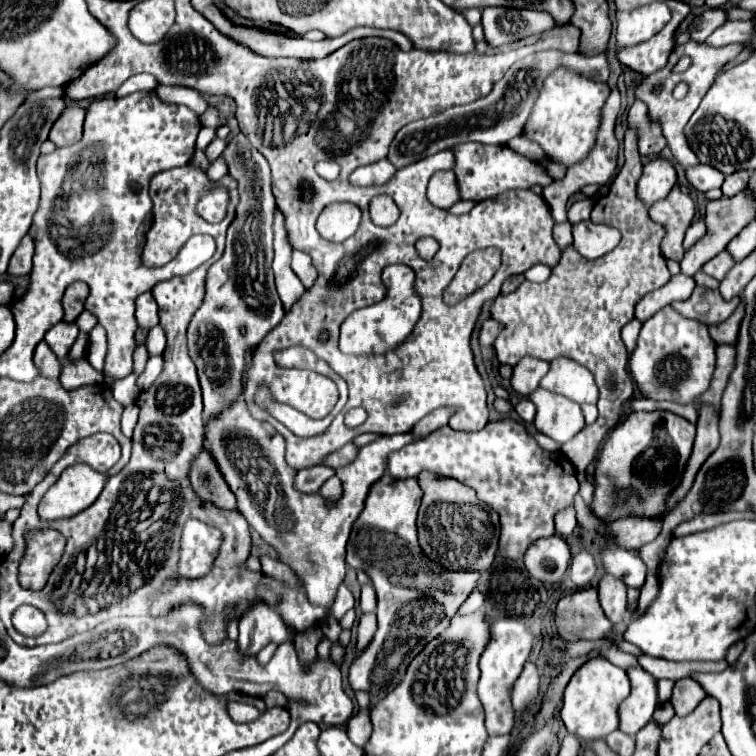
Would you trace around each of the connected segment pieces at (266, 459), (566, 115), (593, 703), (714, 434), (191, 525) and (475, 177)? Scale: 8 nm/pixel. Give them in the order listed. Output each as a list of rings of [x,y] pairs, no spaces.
[[[246,366],[242,376],[242,392],[236,398],[236,404],[220,412],[220,416],[208,420],[208,424],[204,426],[204,446],[208,448],[208,452],[212,452],[212,456],[216,456],[216,464],[220,464],[224,480],[228,480],[228,488],[232,488],[232,494],[236,496],[236,508],[244,514],[248,524],[262,536],[266,544],[270,544],[278,552],[278,558],[284,560],[302,578],[308,600],[312,600],[312,604],[316,606],[326,608],[326,616],[320,628],[332,642],[330,658],[340,666],[346,650],[338,640],[342,628],[338,620],[332,620],[332,604],[336,598],[336,588],[344,582],[344,556],[350,528],[364,508],[364,498],[370,486],[384,474],[384,456],[414,442],[414,436],[382,436],[372,444],[360,448],[352,464],[336,470],[338,478],[342,480],[342,496],[338,498],[338,502],[332,504],[320,494],[304,494],[296,490],[296,470],[292,472],[292,468],[284,460],[286,442],[282,434],[274,430],[274,426],[270,426],[268,422],[256,422],[250,416],[244,400],[244,384]]]
[[[560,68],[546,78],[540,98],[536,100],[532,116],[524,128],[524,136],[538,142],[552,160],[572,166],[592,148],[600,124],[600,108],[604,106],[608,94],[608,84],[594,82],[576,72]]]
[[[598,656],[584,662],[570,678],[564,690],[564,704],[560,716],[566,724],[566,730],[578,736],[584,742],[606,738],[618,728],[618,704],[630,694],[630,680],[626,672],[606,658]]]
[[[704,406],[704,408],[700,408],[700,414],[698,414],[698,432],[696,432],[696,440],[694,440],[694,450],[684,468],[684,480],[680,482],[680,488],[676,488],[676,492],[672,492],[672,500],[668,500],[668,508],[658,516],[660,520],[664,518],[666,512],[670,512],[686,496],[686,492],[690,490],[690,486],[694,482],[696,472],[704,464],[704,460],[718,448],[718,440],[720,440],[718,414],[714,408]]]
[[[188,520],[182,532],[180,546],[180,574],[186,578],[203,577],[212,570],[218,548],[224,540],[222,530],[200,520]]]
[[[460,144],[456,148],[450,148],[454,154],[454,174],[456,174],[456,184],[460,192],[460,200],[472,200],[472,202],[482,202],[492,196],[498,196],[506,190],[514,188],[530,188],[532,184],[548,186],[552,178],[548,172],[536,164],[534,160],[514,152],[512,148],[500,144],[500,146],[484,146],[484,144]]]

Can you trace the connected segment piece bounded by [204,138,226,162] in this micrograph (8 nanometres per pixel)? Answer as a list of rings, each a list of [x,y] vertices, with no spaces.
[[[214,138],[212,142],[210,142],[210,146],[204,150],[206,152],[206,156],[208,156],[208,160],[216,160],[220,154],[222,154],[222,150],[224,150],[224,146],[226,146],[226,142],[224,140],[220,140],[220,138]]]

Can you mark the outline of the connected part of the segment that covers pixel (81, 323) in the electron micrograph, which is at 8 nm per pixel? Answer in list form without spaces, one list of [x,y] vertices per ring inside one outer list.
[[[84,310],[84,312],[78,316],[78,320],[76,320],[76,326],[80,328],[80,332],[90,332],[96,324],[98,324],[96,316],[90,314],[90,312],[86,312],[86,310]]]

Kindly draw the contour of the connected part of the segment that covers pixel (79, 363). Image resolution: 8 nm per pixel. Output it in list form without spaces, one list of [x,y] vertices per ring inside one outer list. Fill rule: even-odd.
[[[66,360],[62,362],[62,372],[60,372],[60,384],[64,388],[78,388],[82,384],[98,384],[104,382],[102,372],[96,372],[90,368],[86,360]]]

